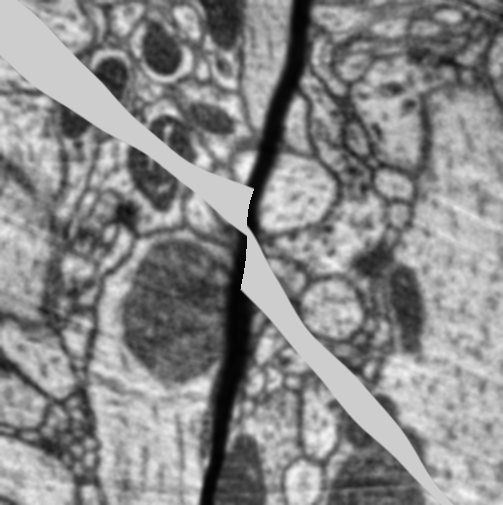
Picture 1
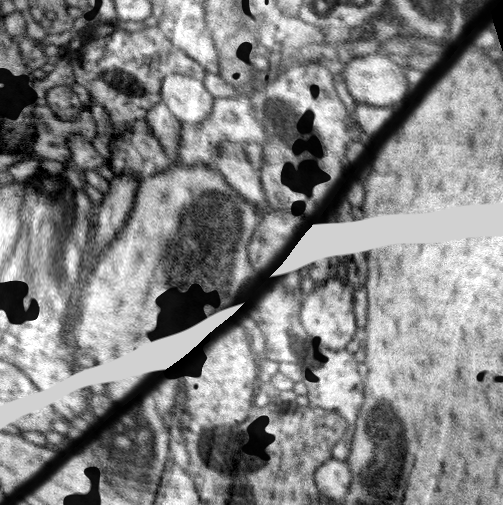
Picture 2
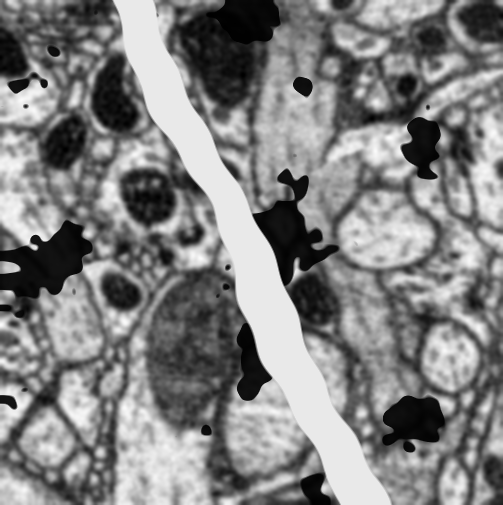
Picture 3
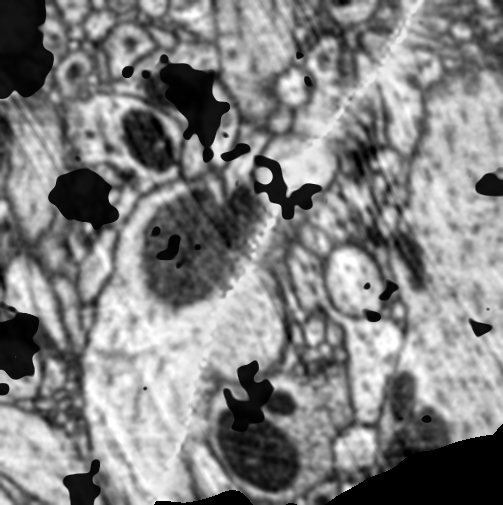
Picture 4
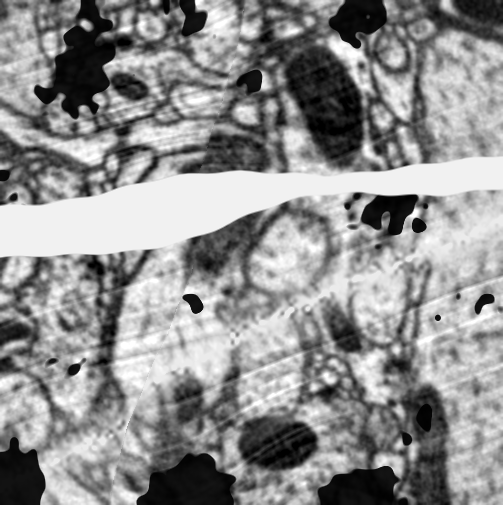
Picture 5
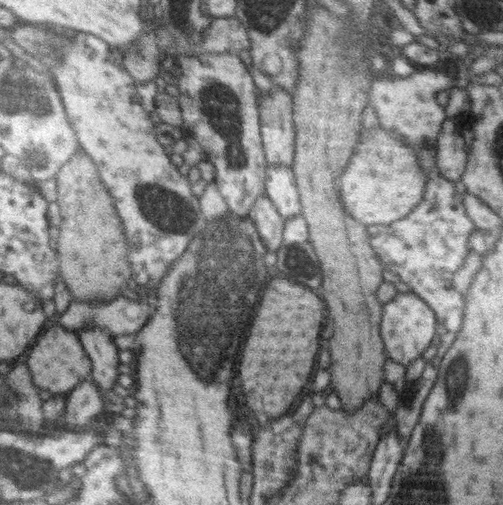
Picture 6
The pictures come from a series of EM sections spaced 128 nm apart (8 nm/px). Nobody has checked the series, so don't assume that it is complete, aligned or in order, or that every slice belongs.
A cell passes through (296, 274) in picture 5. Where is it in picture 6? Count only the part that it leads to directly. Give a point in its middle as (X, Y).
(382, 187)

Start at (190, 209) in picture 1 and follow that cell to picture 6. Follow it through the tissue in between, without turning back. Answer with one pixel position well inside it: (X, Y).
(271, 225)

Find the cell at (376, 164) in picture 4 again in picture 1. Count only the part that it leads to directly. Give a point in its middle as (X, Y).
(393, 185)

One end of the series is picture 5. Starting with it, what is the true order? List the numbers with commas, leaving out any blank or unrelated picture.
5, 2, 4, 1, 3, 6

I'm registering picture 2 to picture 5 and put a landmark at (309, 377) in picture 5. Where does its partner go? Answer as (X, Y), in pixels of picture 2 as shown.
(262, 385)

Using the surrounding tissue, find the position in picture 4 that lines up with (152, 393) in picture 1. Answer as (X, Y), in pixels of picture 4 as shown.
(147, 342)

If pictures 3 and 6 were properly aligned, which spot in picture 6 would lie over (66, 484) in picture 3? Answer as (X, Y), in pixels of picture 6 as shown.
(75, 403)

